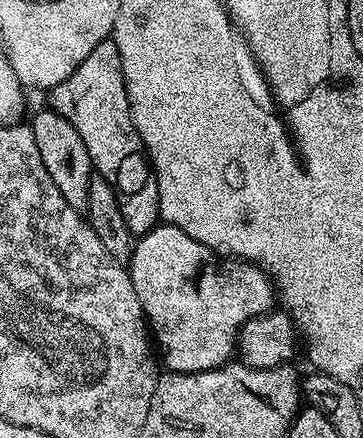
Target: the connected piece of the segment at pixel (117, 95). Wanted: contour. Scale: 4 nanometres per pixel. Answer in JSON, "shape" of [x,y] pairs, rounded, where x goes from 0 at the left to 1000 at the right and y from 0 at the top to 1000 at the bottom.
{"shape":[[[298,91],[267,100],[234,137],[190,174],[190,183],[168,183],[168,192],[143,196],[135,208],[138,249],[157,253],[201,292],[212,292],[212,311],[234,320],[234,338],[245,347],[245,365],[259,395],[273,397],[311,429],[311,438],[328,452],[333,466],[333,493],[344,493],[344,511],[355,511],[355,530],[375,539],[405,534],[421,518],[441,514],[438,493],[438,432],[427,409],[427,388],[416,379],[416,365],[405,358],[405,340],[366,283],[366,265],[355,247],[355,219],[339,180],[339,148],[333,146],[333,119],[314,91]]]}

